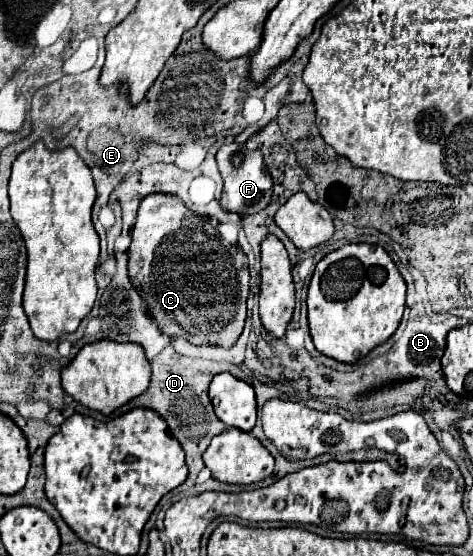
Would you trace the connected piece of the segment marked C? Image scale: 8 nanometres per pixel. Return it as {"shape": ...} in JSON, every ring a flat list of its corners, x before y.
{"shape":[[151,193,139,205,127,255,129,279,161,333,225,349,239,339,249,295,247,255,227,243,209,219,193,215,177,195]]}

